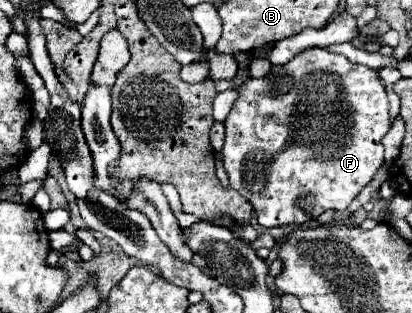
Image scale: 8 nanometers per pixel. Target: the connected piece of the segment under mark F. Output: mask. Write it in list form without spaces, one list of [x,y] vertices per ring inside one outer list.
[[[310,48],[310,50],[304,50],[302,54],[294,56],[284,66],[272,66],[268,76],[264,76],[260,80],[250,78],[242,86],[238,86],[238,90],[240,90],[240,98],[234,102],[234,106],[228,114],[228,124],[224,122],[226,142],[222,148],[222,160],[224,160],[224,168],[228,172],[228,178],[230,178],[230,186],[234,190],[238,190],[252,204],[256,222],[260,226],[274,228],[274,226],[286,226],[286,224],[304,224],[308,220],[318,218],[326,210],[346,210],[348,204],[360,194],[360,190],[374,178],[378,168],[384,164],[382,136],[390,128],[390,116],[388,116],[388,96],[386,96],[386,90],[384,90],[382,80],[378,78],[376,70],[372,70],[368,66],[352,64],[348,58],[344,58],[340,54],[332,54],[328,50]]]

